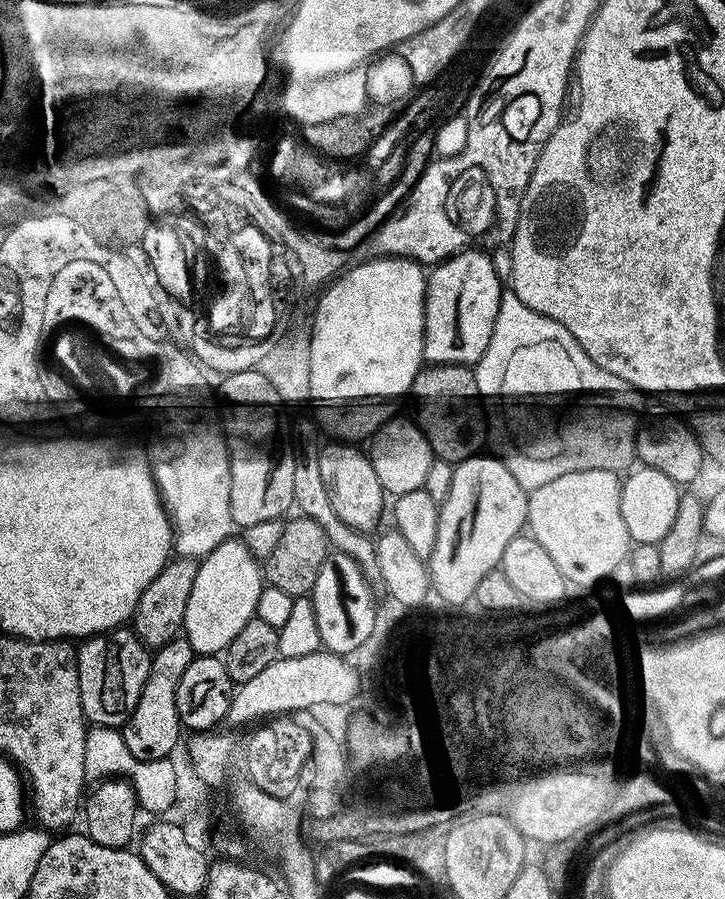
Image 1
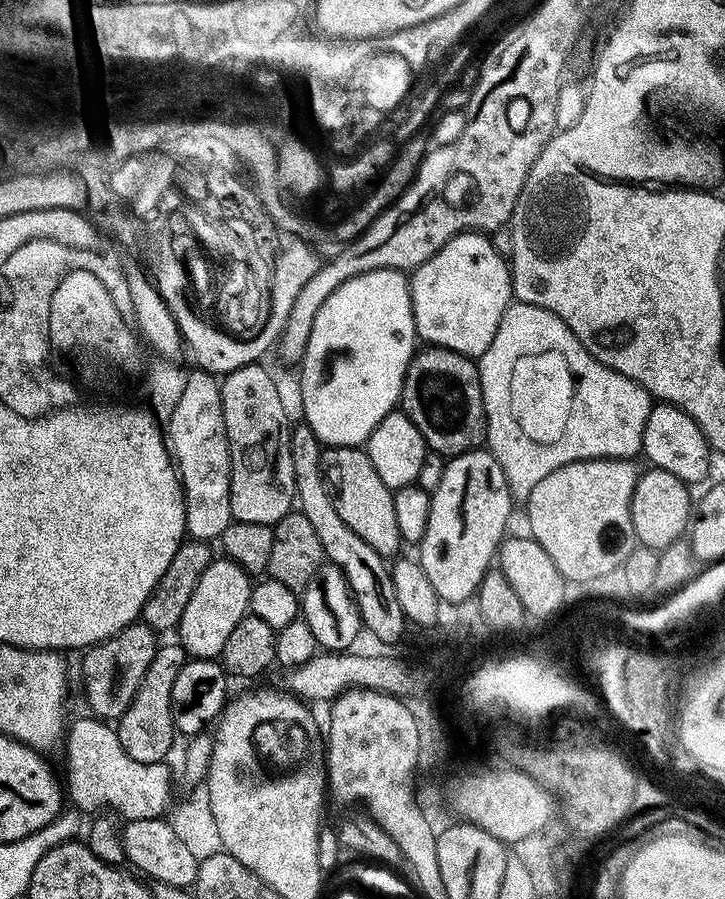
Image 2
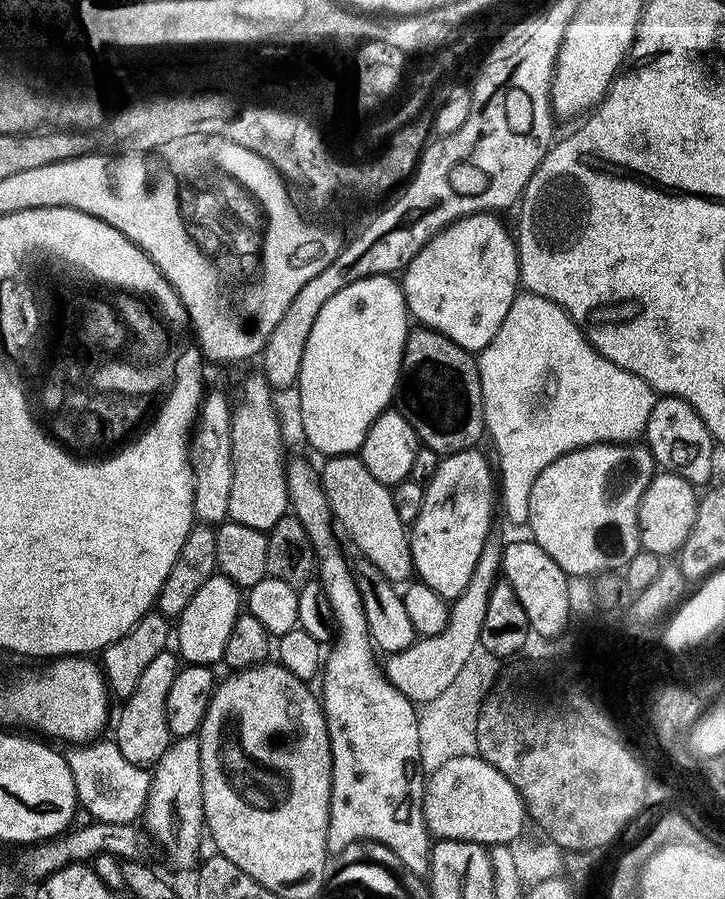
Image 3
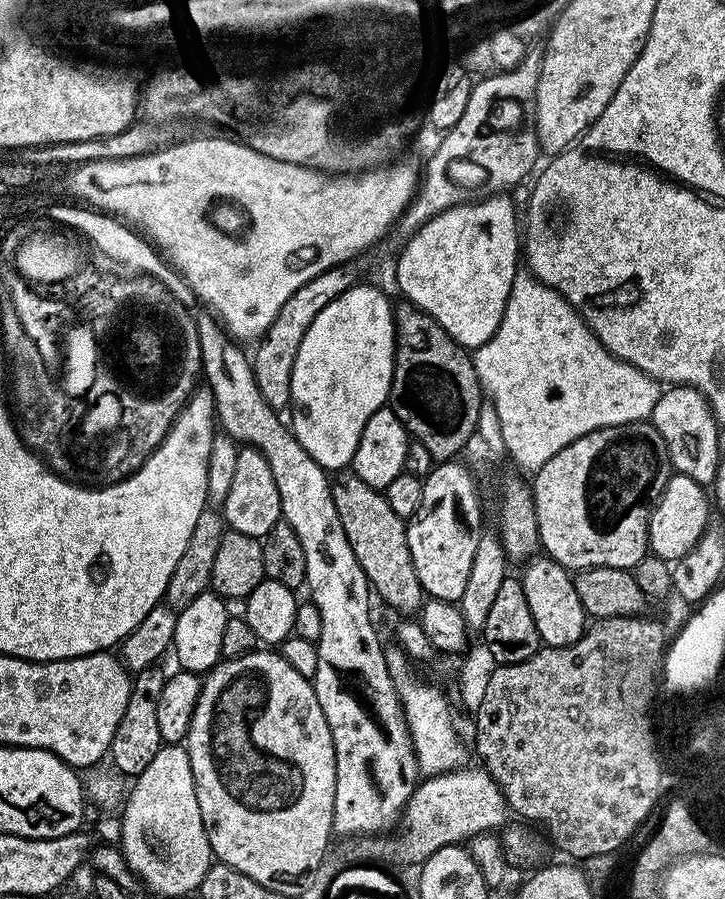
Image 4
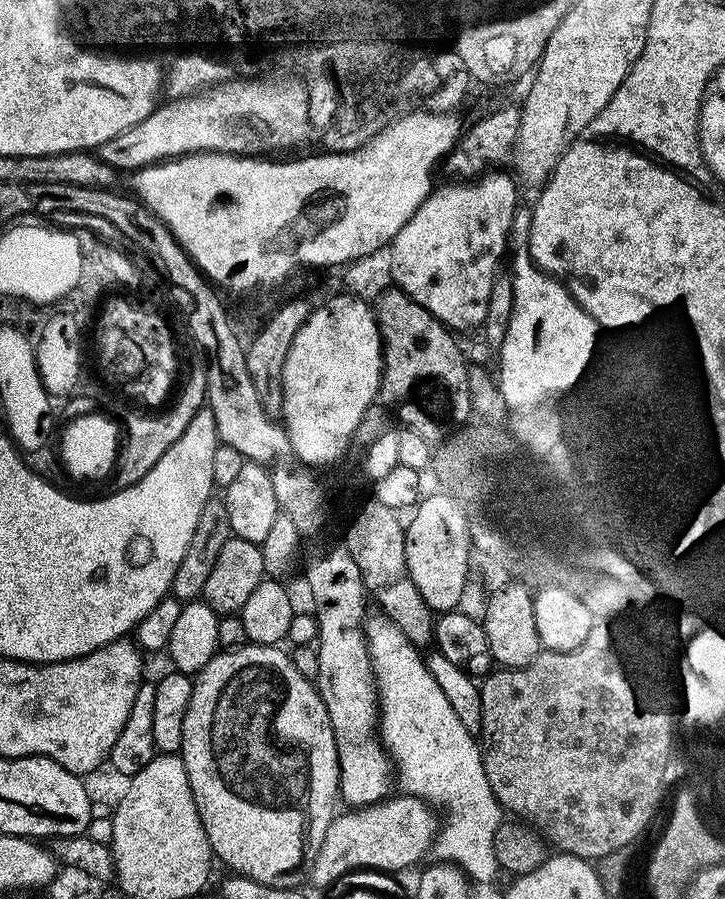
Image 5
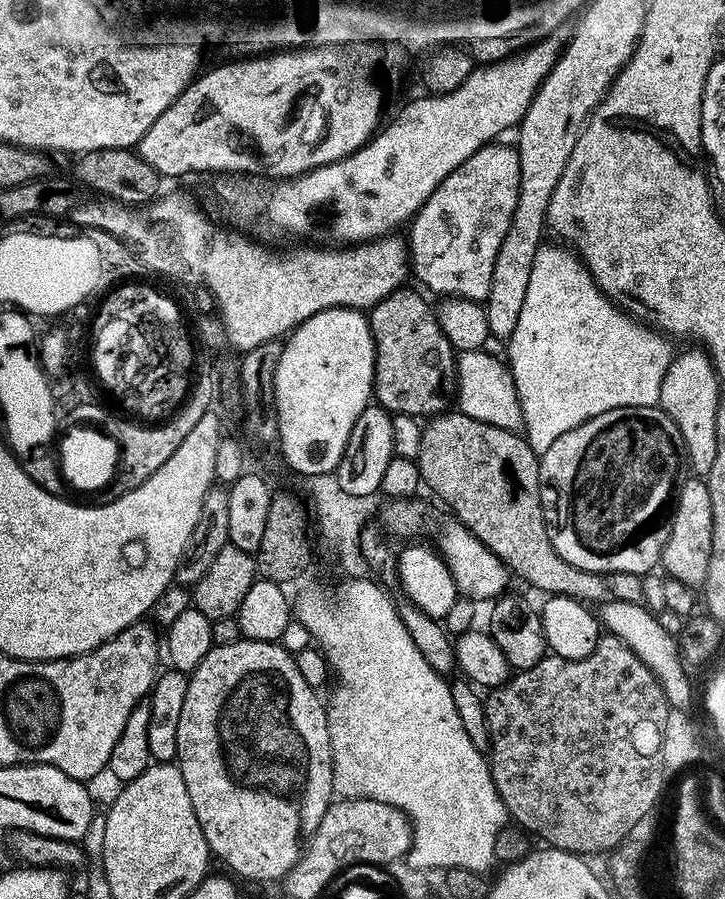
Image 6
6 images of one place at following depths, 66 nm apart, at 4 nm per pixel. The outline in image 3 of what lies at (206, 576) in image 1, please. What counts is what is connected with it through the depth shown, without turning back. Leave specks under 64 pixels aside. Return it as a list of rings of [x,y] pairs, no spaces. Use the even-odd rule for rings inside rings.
[[[213,574],[212,577],[201,586],[198,594],[190,598],[190,602],[180,611],[178,623],[175,625],[174,636],[175,651],[179,659],[185,665],[206,664],[219,665],[224,658],[227,639],[231,636],[232,627],[236,617],[242,612],[242,592],[236,583],[223,574]]]

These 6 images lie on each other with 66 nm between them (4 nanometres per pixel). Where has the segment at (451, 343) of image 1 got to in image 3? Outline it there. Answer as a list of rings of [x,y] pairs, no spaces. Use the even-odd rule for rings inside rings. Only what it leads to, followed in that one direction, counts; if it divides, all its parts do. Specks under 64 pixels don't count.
[[[479,212],[456,220],[426,242],[402,273],[404,301],[408,303],[411,319],[434,332],[440,332],[473,354],[483,350],[498,334],[510,306],[518,295],[518,249],[509,225],[507,228],[500,219],[495,212]]]

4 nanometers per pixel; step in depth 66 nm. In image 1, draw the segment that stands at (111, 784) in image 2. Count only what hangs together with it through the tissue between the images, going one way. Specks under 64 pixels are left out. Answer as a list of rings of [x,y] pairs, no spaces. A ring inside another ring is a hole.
[[[94,726],[89,729],[83,770],[85,779],[90,782],[113,778],[129,780],[143,811],[145,809],[152,814],[162,814],[175,807],[175,772],[172,763],[168,758],[156,759],[154,762],[134,758],[126,747],[123,733],[118,728]]]

